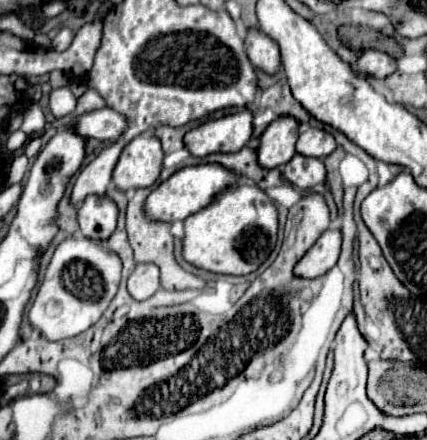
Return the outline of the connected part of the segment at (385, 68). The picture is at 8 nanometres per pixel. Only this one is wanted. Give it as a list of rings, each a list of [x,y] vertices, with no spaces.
[[[371,48],[361,54],[361,58],[355,64],[355,70],[359,74],[367,74],[367,76],[375,76],[375,78],[383,80],[397,70],[397,60],[381,50]]]

